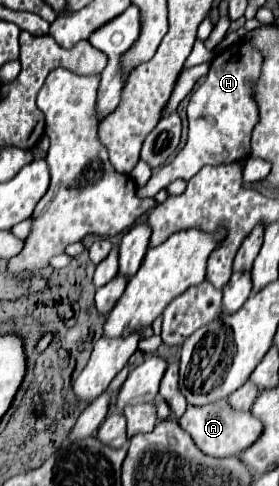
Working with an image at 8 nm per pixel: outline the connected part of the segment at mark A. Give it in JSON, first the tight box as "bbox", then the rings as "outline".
{"bbox":[180,398,262,458],"outline":[[[226,398],[210,402],[206,406],[188,406],[184,416],[180,418],[180,428],[192,436],[192,440],[204,454],[214,458],[236,456],[238,452],[242,454],[262,436],[262,422],[254,418],[252,412],[238,412],[230,408]]]}

